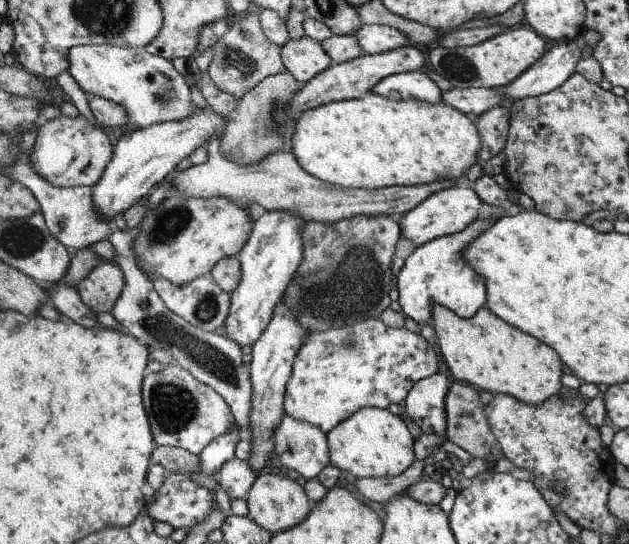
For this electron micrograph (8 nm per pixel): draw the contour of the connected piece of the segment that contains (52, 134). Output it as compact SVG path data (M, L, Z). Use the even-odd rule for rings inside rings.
M61 116L55 120L42 120L30 155L34 172L55 187L94 186L111 162L112 144L108 136L85 117Z

